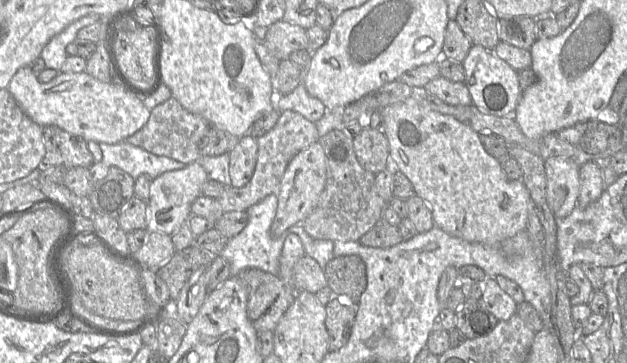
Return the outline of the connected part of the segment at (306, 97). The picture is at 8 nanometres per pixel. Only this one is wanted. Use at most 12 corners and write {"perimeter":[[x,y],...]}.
{"perimeter":[[300,82],[282,95],[281,111],[298,112],[313,123],[327,110]]}

